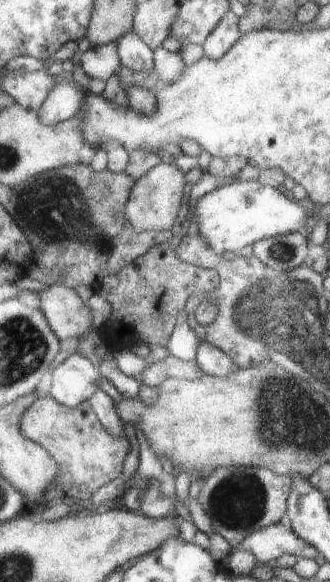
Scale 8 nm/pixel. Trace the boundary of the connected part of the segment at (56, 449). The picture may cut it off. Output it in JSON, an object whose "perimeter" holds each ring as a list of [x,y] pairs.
{"perimeter":[[[41,398],[25,413],[21,424],[22,432],[27,438],[42,444],[57,458],[57,462],[61,462],[61,474],[44,498],[89,500],[105,484],[117,480],[125,470],[130,442],[114,437],[102,424],[89,401],[78,406],[77,410],[71,410],[55,398]]]}

